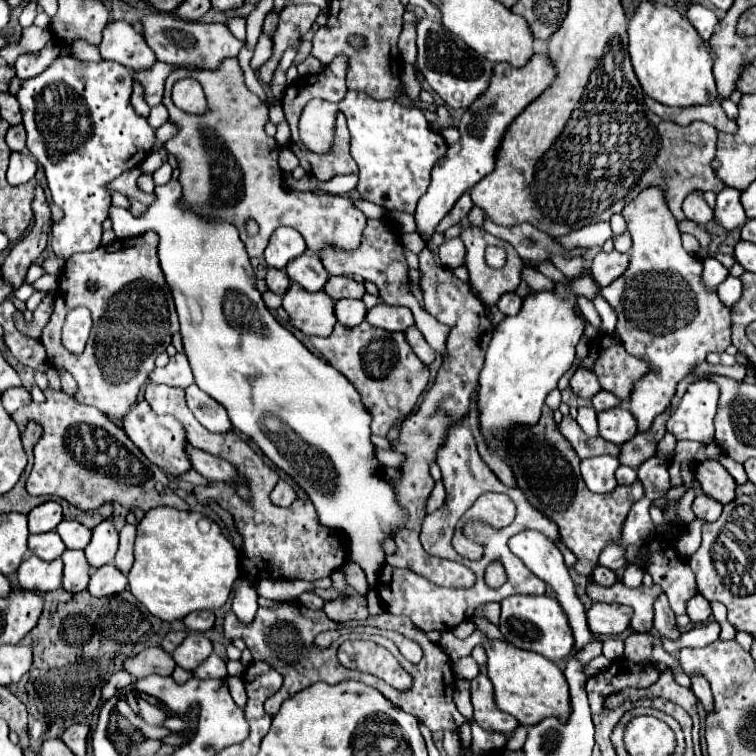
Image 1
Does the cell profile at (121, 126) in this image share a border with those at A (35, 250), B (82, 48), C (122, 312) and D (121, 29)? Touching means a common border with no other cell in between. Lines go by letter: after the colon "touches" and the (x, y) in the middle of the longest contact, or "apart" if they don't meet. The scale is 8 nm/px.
A: touches (50, 233)
B: touches (80, 59)
C: touches (83, 252)
D: touches (119, 63)

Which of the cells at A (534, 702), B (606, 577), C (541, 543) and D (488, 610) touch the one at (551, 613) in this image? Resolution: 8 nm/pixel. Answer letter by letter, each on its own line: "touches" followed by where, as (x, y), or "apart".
A: touches (534, 652)
B: apart
C: touches (567, 619)
D: touches (500, 613)

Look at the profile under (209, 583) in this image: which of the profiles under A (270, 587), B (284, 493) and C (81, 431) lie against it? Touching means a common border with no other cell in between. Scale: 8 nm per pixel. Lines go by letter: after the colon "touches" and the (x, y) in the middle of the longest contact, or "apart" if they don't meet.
A: apart
B: apart
C: touches (167, 506)

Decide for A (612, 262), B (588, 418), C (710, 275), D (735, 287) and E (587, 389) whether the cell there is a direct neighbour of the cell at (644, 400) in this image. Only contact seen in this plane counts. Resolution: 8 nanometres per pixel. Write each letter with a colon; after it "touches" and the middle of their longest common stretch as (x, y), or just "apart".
A: touches (621, 274)
B: apart
C: touches (702, 283)
D: touches (722, 301)
E: apart

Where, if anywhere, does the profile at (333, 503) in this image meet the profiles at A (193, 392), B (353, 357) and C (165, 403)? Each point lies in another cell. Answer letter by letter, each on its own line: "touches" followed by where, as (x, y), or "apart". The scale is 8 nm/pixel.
A: touches (216, 401)
B: touches (355, 389)
C: touches (317, 515)

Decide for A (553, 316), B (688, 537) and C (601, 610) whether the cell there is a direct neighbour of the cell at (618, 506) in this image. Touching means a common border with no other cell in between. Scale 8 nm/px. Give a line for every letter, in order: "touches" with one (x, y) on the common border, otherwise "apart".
A: touches (521, 423)
B: apart
C: apart

